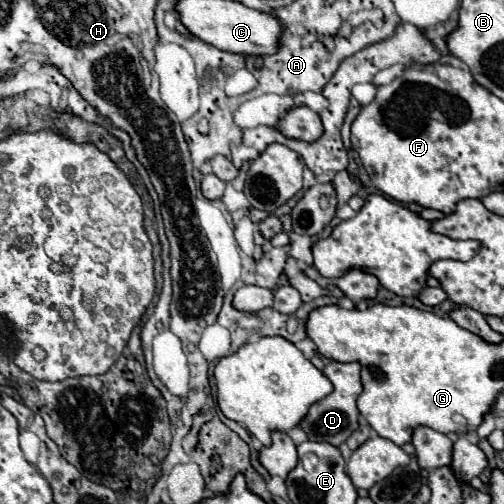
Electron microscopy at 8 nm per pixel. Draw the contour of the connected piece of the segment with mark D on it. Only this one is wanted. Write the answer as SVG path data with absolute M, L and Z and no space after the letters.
M330 361L324 369L324 375L332 381L334 393L324 397L322 401L314 403L306 415L306 419L300 423L300 427L306 431L310 441L326 441L330 445L342 445L356 429L358 429L358 409L356 399L362 393L362 381L360 381L360 363L338 363Z

